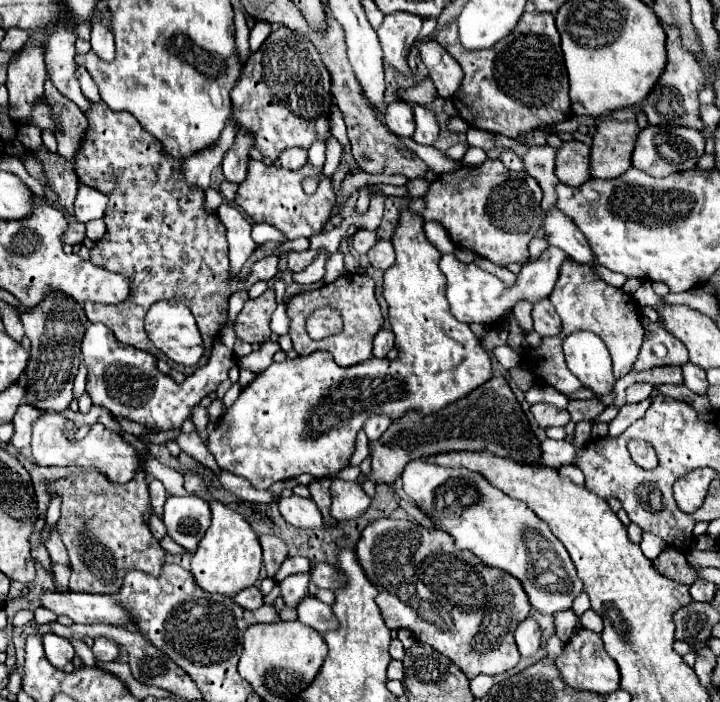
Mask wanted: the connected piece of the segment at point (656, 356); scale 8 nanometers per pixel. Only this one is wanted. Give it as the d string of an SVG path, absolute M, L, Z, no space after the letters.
M658 320L646 326L644 344L632 370L648 370L648 368L666 366L666 364L682 366L684 362L688 362L688 352L684 344L680 344L680 340L676 340L676 336L672 336L664 328L664 322Z

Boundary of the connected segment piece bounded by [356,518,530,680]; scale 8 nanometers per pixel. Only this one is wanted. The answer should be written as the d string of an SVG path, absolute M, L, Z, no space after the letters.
M374 520L362 530L356 554L368 574L368 580L380 592L376 604L380 606L382 618L390 630L406 628L414 632L420 642L430 644L440 654L446 654L470 680L478 674L498 676L518 664L520 654L514 644L514 630L528 618L530 612L528 596L524 596L520 580L508 576L508 572L482 566L482 562L468 550L456 550L452 536L446 532L426 530L410 520Z

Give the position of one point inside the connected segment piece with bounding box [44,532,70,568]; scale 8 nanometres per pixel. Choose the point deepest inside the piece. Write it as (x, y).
(54, 545)

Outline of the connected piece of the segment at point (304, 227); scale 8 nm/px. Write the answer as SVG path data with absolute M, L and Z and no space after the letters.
M250 160L248 162L248 176L238 188L236 204L254 222L266 222L266 224L278 228L280 232L284 232L284 236L288 240L294 240L298 236L310 238L310 236L322 232L326 220L330 218L330 210L334 206L336 196L334 196L330 178L324 178L324 176L320 176L318 190L308 196L302 188L302 180L306 176L320 176L320 172L314 170L310 164L300 168L300 170L290 172L290 170L284 170L284 168L278 168L278 166L266 166L264 162Z

